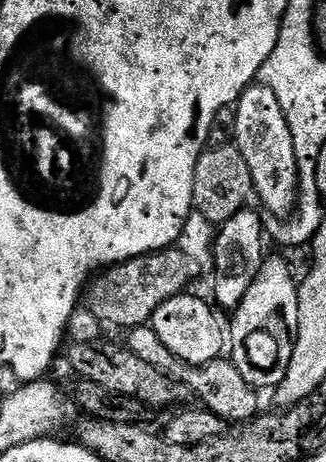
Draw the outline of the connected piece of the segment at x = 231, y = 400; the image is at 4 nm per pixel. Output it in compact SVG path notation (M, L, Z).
M143 325L131 327L127 331L128 342L126 342L126 346L127 349L131 350L134 358L152 365L165 375L168 373L170 377L177 378L182 385L189 386L200 397L199 405L203 409L209 410L211 414L216 414L224 419L225 423L232 424L232 422L236 422L235 424L243 424L261 413L261 395L250 384L246 384L246 380L242 380L238 368L232 365L227 357L217 356L205 361L203 363L205 366L187 366L186 363L179 362L171 354L173 351L167 345L164 347L160 343L160 338L154 331L148 329L147 325Z

